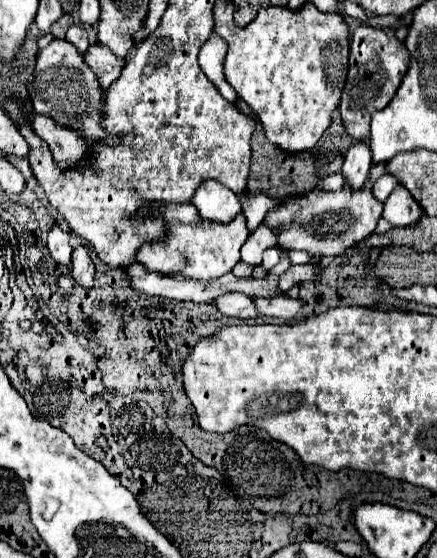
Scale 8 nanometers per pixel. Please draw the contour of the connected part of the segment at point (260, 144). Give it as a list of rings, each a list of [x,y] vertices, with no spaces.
[[[339,113],[333,115],[333,123],[329,131],[319,139],[319,143],[305,153],[285,153],[283,149],[271,145],[265,139],[261,127],[255,127],[251,137],[251,173],[249,173],[247,193],[265,193],[267,197],[277,199],[277,197],[289,197],[289,195],[313,191],[321,177],[329,173],[337,173],[341,169],[341,163],[349,145],[351,145],[351,139],[347,137],[341,125]]]

